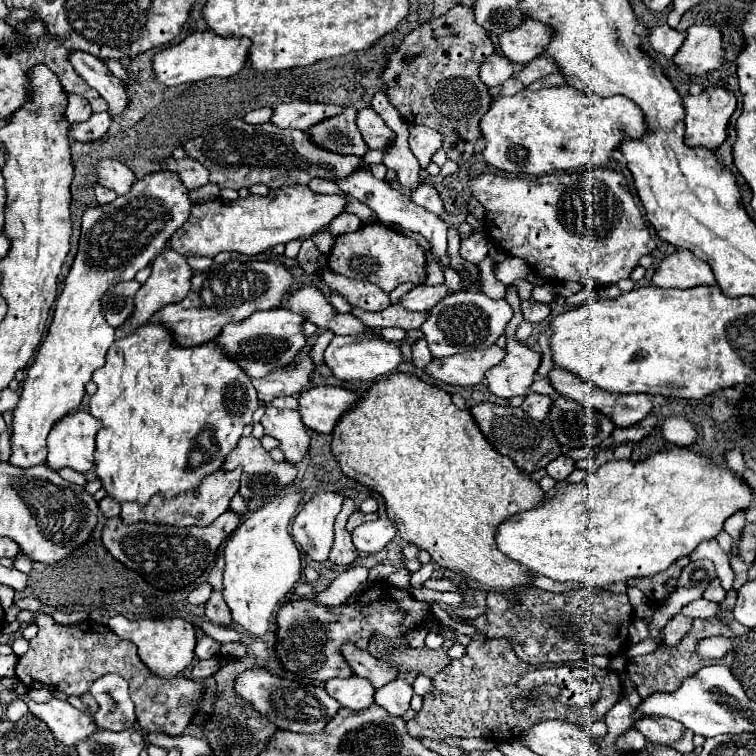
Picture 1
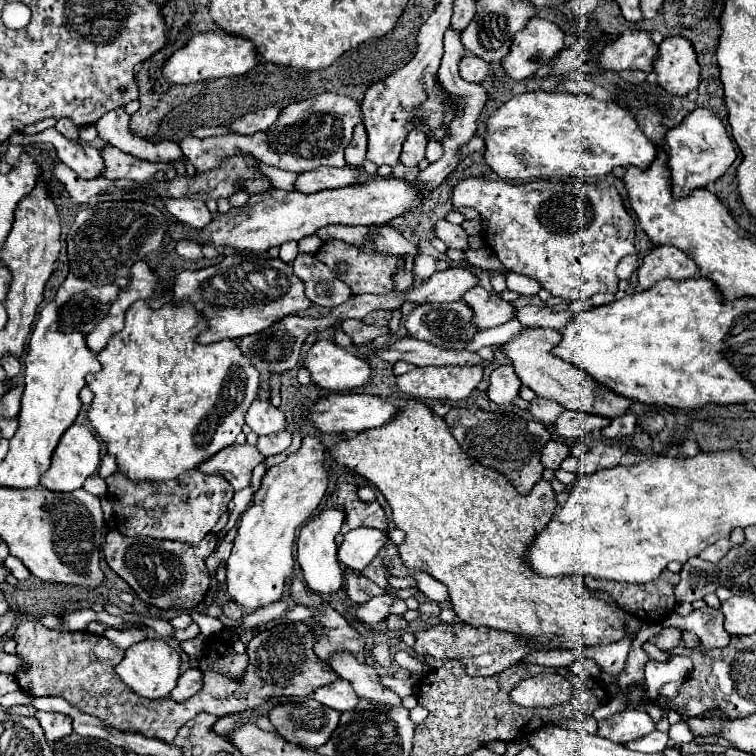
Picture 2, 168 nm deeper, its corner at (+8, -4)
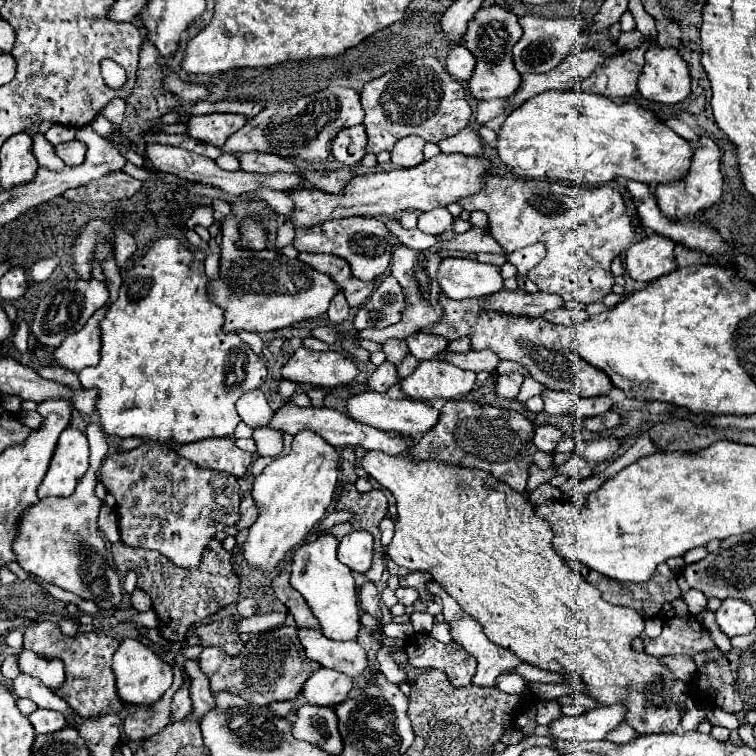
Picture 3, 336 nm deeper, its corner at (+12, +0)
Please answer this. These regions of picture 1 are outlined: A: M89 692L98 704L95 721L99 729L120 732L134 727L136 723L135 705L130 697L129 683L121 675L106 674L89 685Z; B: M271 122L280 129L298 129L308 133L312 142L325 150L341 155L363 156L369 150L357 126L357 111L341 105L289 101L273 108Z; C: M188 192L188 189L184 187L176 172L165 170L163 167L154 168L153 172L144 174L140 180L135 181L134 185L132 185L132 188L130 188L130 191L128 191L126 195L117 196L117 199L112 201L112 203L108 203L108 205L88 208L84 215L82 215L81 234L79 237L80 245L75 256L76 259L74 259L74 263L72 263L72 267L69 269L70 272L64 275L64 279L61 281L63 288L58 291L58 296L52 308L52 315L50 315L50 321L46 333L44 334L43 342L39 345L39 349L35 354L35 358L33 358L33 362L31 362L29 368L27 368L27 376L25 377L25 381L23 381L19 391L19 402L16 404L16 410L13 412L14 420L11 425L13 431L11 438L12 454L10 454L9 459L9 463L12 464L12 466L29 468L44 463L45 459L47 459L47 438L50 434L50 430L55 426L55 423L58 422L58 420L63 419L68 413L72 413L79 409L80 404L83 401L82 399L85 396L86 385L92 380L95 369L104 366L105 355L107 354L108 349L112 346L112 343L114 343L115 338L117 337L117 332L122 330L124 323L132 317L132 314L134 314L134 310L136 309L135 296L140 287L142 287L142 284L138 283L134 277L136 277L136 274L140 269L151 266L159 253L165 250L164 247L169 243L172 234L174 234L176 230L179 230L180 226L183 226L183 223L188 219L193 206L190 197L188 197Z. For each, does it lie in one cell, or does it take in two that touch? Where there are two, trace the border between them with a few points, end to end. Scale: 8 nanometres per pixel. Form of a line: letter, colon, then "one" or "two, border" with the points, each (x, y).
A: one
B: two, border (343, 107), (339, 114), (330, 118), (324, 118), (305, 132)
C: two, border (134, 279), (123, 280), (114, 284), (101, 298), (100, 306), (103, 317), (116, 332)

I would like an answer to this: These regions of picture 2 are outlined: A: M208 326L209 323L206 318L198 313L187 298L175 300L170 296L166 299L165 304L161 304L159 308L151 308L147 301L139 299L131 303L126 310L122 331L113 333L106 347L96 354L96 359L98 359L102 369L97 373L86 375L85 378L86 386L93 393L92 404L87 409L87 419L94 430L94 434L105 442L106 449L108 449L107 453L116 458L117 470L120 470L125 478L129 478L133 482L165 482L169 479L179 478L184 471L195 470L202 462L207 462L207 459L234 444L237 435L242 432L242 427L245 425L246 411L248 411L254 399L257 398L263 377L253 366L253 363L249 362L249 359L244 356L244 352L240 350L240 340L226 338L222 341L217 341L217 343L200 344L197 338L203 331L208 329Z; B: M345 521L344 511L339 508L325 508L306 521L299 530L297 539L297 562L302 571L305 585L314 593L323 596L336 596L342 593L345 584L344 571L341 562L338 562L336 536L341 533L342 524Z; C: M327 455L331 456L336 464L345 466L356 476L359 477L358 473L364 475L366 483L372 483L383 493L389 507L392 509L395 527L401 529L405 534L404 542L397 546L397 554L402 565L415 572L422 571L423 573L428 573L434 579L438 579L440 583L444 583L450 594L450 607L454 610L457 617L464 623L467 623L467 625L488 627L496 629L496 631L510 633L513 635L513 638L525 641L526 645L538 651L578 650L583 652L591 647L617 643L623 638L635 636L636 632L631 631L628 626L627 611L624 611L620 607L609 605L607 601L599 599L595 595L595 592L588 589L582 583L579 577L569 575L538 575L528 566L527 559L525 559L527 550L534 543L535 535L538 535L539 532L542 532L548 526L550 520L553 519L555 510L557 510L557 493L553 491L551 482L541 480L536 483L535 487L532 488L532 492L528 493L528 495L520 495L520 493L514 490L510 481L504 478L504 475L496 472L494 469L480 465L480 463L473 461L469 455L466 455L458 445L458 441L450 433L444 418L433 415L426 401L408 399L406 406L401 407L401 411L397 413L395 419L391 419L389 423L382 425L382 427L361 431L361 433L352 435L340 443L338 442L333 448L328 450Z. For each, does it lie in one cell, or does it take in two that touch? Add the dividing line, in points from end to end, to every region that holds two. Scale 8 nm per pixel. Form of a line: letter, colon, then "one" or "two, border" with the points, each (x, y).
A: one
B: one
C: one

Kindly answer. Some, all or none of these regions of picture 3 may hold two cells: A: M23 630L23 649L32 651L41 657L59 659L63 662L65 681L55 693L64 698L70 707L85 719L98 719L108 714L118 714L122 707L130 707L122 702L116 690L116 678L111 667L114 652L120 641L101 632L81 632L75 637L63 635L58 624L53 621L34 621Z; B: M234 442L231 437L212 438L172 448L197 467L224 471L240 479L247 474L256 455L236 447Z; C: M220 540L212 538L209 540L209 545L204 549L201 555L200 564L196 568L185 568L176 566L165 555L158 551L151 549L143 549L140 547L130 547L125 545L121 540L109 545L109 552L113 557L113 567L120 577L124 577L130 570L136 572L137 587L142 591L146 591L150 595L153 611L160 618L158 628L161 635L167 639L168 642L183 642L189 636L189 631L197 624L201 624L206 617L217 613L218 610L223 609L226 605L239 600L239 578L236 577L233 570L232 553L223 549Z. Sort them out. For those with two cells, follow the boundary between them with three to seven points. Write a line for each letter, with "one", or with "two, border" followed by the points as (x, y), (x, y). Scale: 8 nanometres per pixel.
A: one
B: one
C: one

